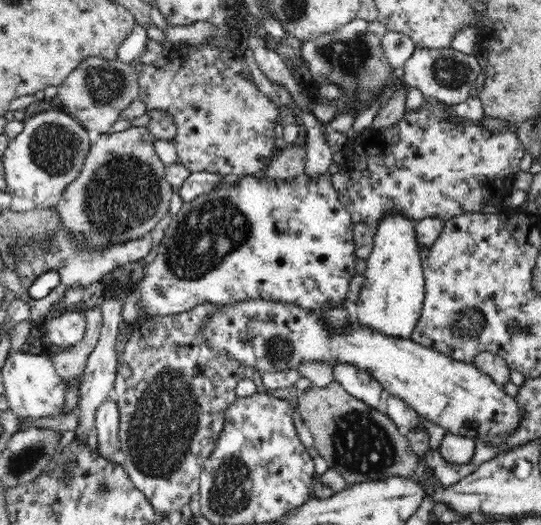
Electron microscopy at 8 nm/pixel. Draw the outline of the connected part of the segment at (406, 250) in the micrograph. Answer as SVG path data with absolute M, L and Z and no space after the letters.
M388 211L374 231L374 249L368 257L364 286L356 306L358 323L384 335L409 339L420 319L425 297L425 277L422 268L422 247L416 240L416 221L407 213Z

